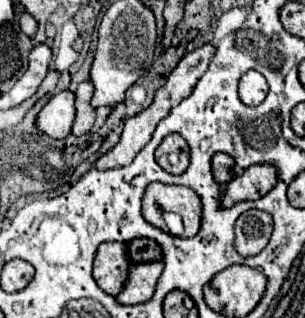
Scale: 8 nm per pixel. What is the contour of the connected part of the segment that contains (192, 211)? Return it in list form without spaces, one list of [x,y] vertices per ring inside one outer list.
[[[153,182],[149,184],[145,194],[149,194],[165,212],[179,212],[183,216],[185,224],[185,238],[191,238],[199,232],[201,226],[201,204],[199,196],[191,190],[181,185],[167,185]]]

